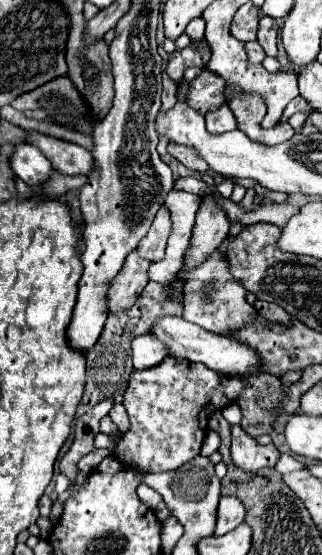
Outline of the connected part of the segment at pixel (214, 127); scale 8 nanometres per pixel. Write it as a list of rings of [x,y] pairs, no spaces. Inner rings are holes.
[[[218,108],[206,114],[206,130],[210,134],[224,134],[236,128],[236,118],[230,108]]]

